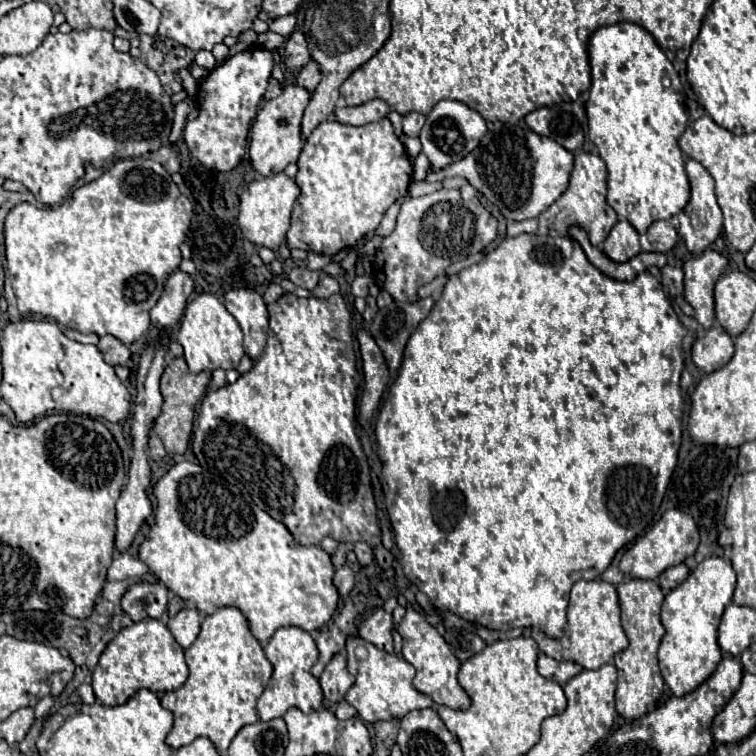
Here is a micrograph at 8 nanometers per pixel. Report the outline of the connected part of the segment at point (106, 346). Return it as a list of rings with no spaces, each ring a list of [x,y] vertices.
[[[112,335],[100,337],[98,349],[102,351],[104,361],[108,365],[124,365],[130,359],[130,349],[122,341],[118,341],[116,337],[112,337]]]

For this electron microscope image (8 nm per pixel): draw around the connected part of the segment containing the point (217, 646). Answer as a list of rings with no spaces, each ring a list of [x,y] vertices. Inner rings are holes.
[[[220,607],[216,613],[212,613],[204,619],[198,639],[186,649],[186,661],[188,661],[188,669],[190,669],[186,683],[180,689],[168,691],[160,697],[162,707],[172,711],[172,715],[174,715],[174,727],[168,733],[166,743],[172,749],[178,749],[182,745],[192,743],[196,737],[208,737],[214,743],[214,747],[218,749],[218,753],[226,753],[234,735],[244,725],[258,721],[256,701],[272,677],[272,665],[266,659],[260,643],[252,637],[244,615],[236,607]]]

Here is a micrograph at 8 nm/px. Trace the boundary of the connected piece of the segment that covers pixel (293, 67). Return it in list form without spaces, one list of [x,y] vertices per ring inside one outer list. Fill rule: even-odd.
[[[294,31],[286,43],[286,53],[284,53],[284,67],[288,71],[298,71],[310,61],[310,51],[304,39],[302,31]]]

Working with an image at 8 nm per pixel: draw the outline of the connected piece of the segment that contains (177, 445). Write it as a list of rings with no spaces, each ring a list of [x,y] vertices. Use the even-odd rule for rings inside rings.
[[[182,357],[172,359],[166,365],[164,375],[160,379],[160,393],[164,397],[164,403],[162,403],[160,415],[154,421],[154,431],[162,439],[168,453],[180,453],[182,455],[188,449],[188,441],[192,435],[192,421],[194,421],[194,405],[198,403],[202,393],[206,393],[210,377],[212,377],[210,371],[202,371],[198,375],[192,375]]]

